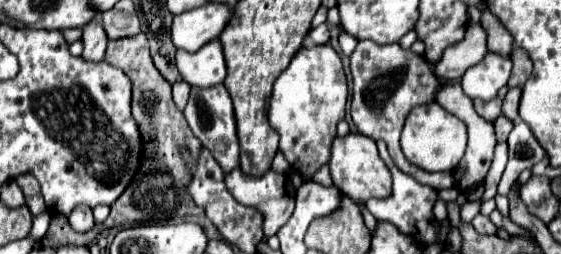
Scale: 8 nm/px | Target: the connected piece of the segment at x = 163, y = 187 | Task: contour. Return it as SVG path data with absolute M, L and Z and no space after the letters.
M139 32L131 38L111 40L107 44L105 62L119 66L133 80L133 118L137 124L141 124L141 134L145 136L149 152L143 154L141 168L129 188L111 206L111 214L101 224L101 232L121 224L175 224L203 214L201 208L189 200L189 192L185 192L185 180L189 180L189 172L185 172L185 164L181 164L181 154L177 152L179 144L187 144L193 156L197 156L201 142L193 136L189 124L185 124L183 112L173 104L171 84L155 68L145 34Z

